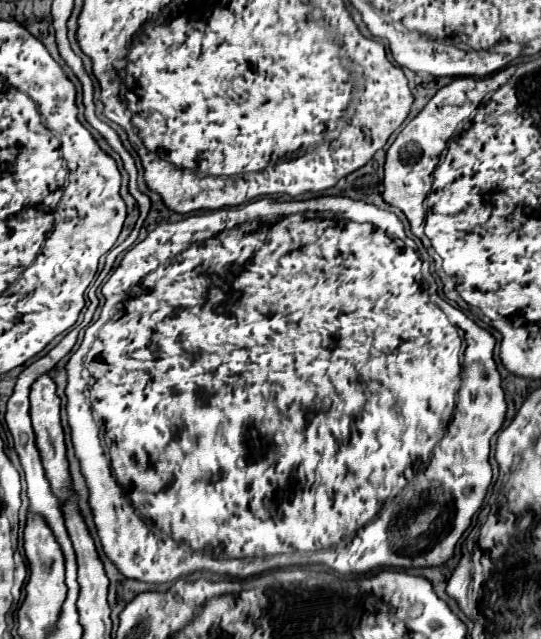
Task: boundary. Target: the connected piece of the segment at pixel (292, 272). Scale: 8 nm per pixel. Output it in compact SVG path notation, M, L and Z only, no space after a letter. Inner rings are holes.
M266 197L266 199L258 199L258 201L252 201L252 203L240 205L240 207L218 209L218 211L210 211L210 213L198 213L198 215L186 217L186 219L176 221L176 223L158 225L142 243L132 245L126 251L124 259L120 261L120 267L110 275L108 285L103 285L102 287L106 303L102 307L100 319L88 327L81 345L76 350L76 353L70 357L70 361L66 365L66 369L68 369L68 387L66 387L68 407L66 407L66 411L68 411L68 423L72 427L72 443L74 443L76 457L80 459L80 467L82 467L82 473L84 473L88 489L90 489L90 507L92 507L92 513L94 513L94 523L98 527L100 543L104 547L106 557L118 567L120 573L124 573L130 579L144 581L144 583L174 583L176 579L186 577L190 573L194 573L194 571L230 573L234 577L242 577L244 579L248 575L254 575L254 573L240 573L240 567L242 567L242 563L246 559L266 559L266 557L276 557L276 555L296 555L296 557L292 557L292 565L314 565L314 563L320 563L320 565L326 565L326 567L334 569L340 575L350 575L350 573L358 573L360 575L360 573L370 573L370 571L382 569L382 567L404 567L404 569L408 569L408 567L436 567L436 565L446 563L454 555L454 547L456 547L458 539L468 529L468 525L472 521L472 515L480 509L480 505L482 505L482 501L486 497L486 491L490 487L490 481L492 481L492 469L490 469L490 463L488 463L490 439L494 437L494 433L500 431L500 427L502 427L502 423L506 419L506 399L504 399L504 391L502 391L500 373L498 373L496 363L494 363L496 339L486 329L478 327L472 319L468 319L458 307L450 305L448 301L444 301L438 295L434 277L424 271L418 253L414 249L410 249L404 241L406 241L406 233L401 220L392 211L378 209L376 205L368 205L364 201L354 201L350 197L318 197L318 199L308 199L308 201L280 201L280 199ZM150 265L158 265L158 267L152 273L140 277L140 271L150 271ZM84 357L86 357L86 369L90 373L90 381L86 381L86 375L84 375ZM92 413L104 425L104 435L108 439L110 461L108 461L104 443L100 439L98 425L92 419Z

